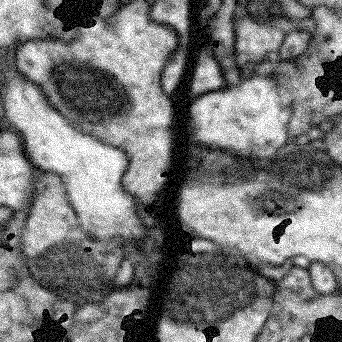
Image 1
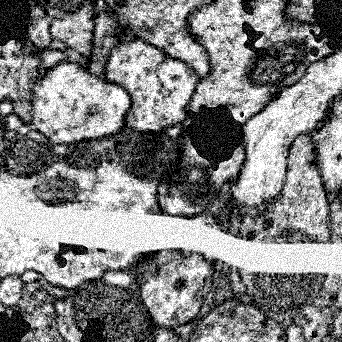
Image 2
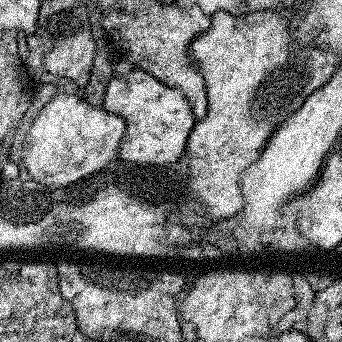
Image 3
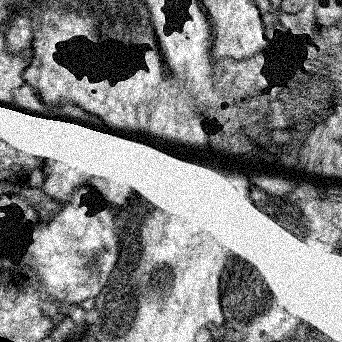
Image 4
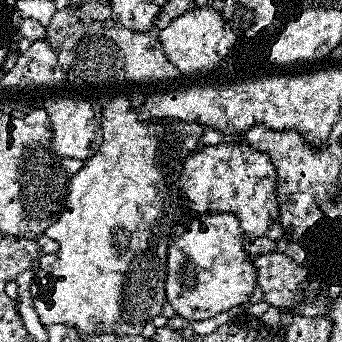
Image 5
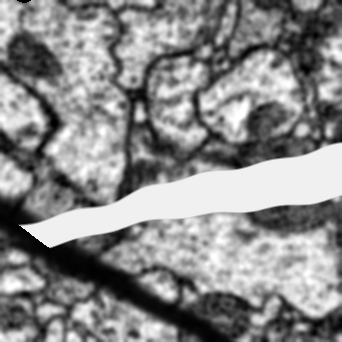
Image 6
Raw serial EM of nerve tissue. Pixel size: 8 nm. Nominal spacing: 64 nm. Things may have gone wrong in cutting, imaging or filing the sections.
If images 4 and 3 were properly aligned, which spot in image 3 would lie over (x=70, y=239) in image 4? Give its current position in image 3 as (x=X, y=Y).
(x=76, y=127)

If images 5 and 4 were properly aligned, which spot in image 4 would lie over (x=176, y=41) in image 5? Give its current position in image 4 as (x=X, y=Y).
(x=252, y=39)

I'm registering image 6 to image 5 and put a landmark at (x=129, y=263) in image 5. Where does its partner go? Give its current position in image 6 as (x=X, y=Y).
(x=274, y=224)

